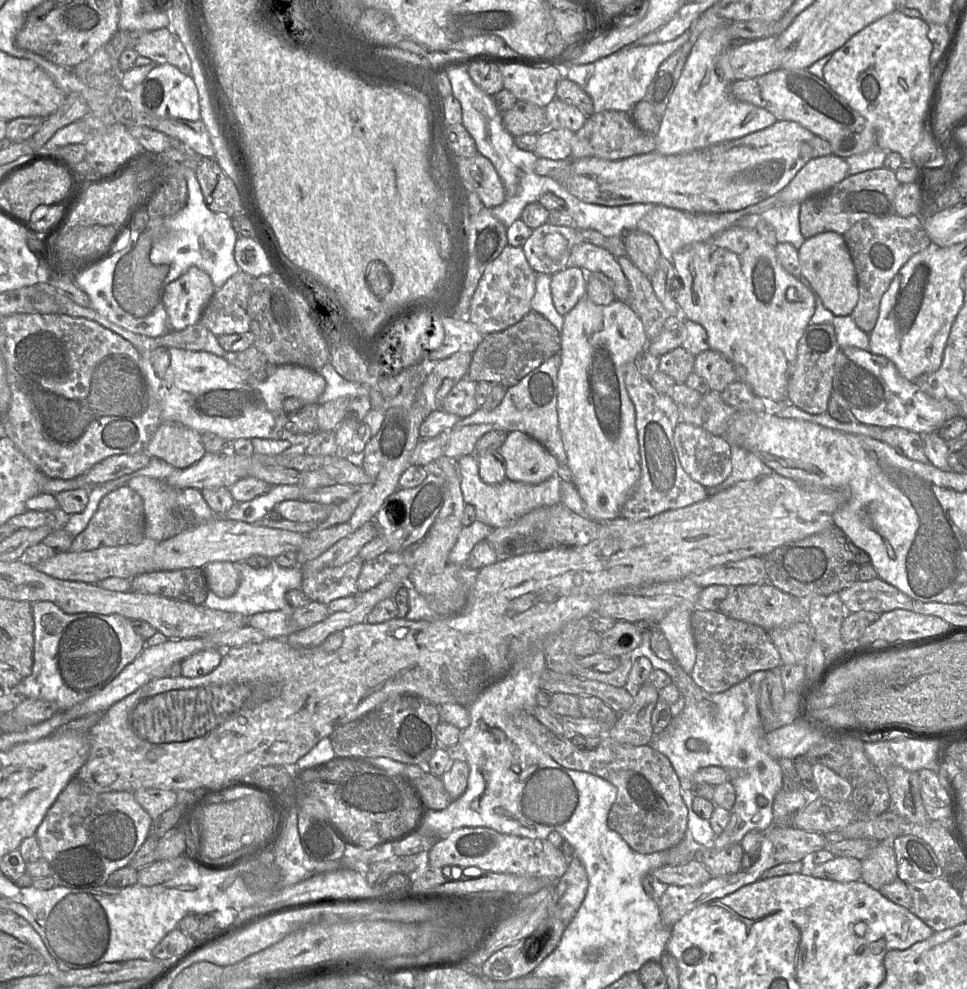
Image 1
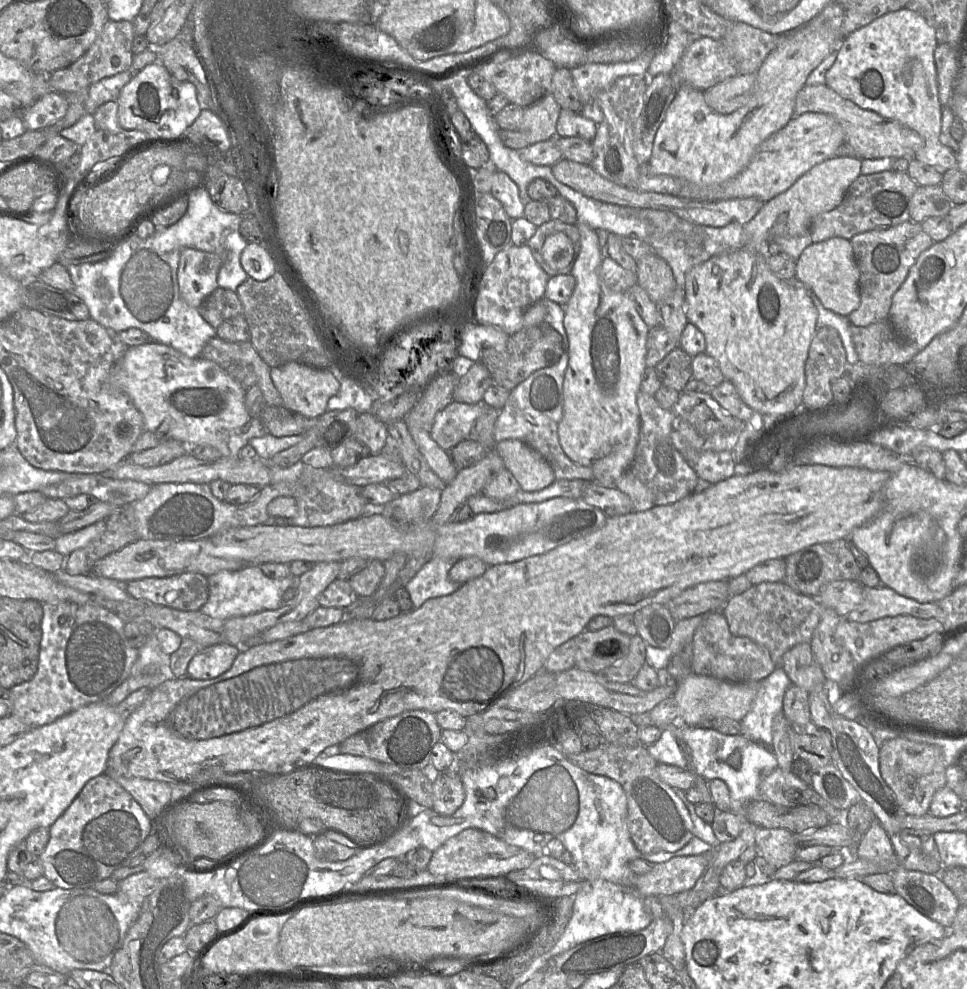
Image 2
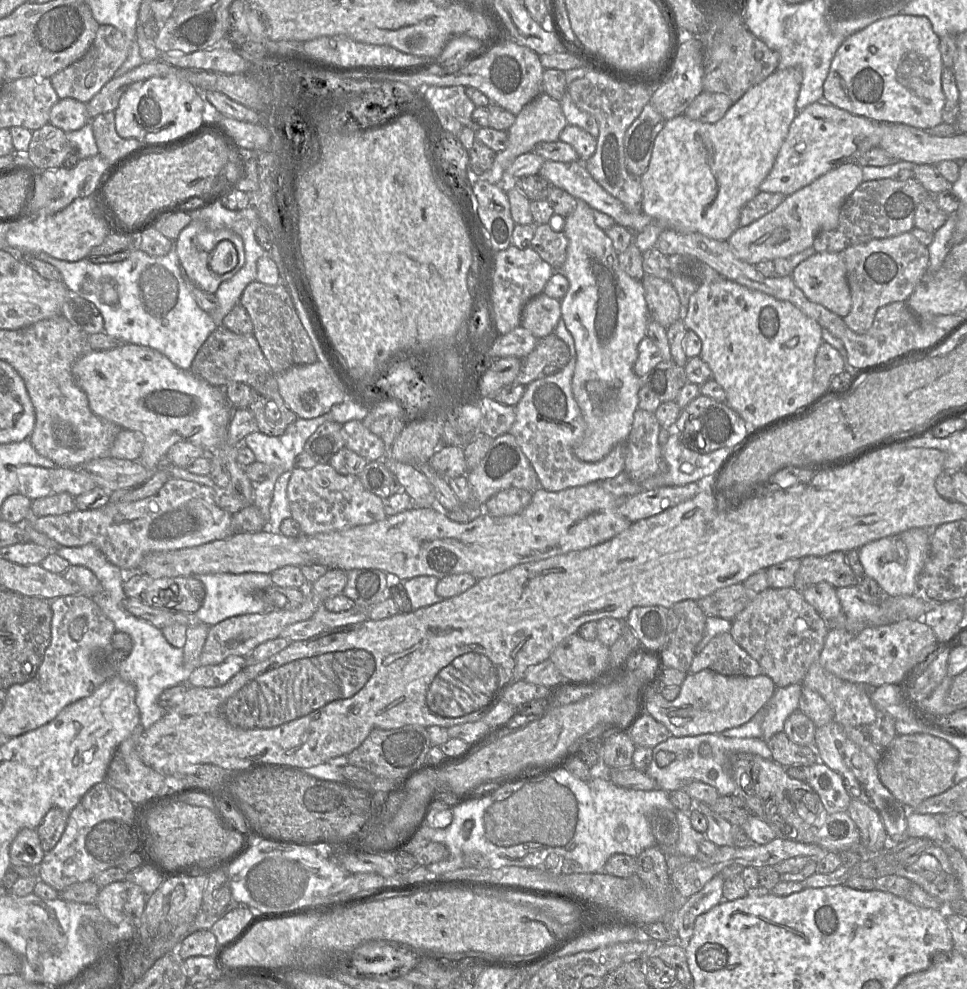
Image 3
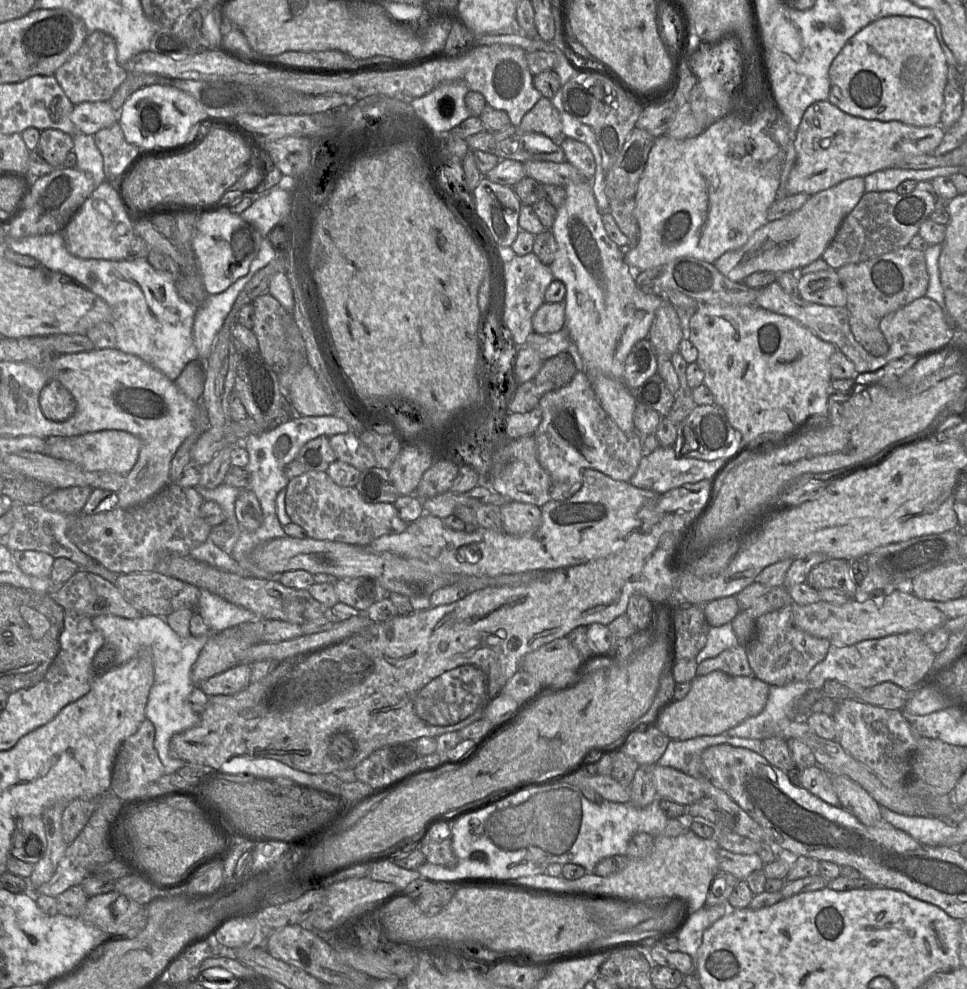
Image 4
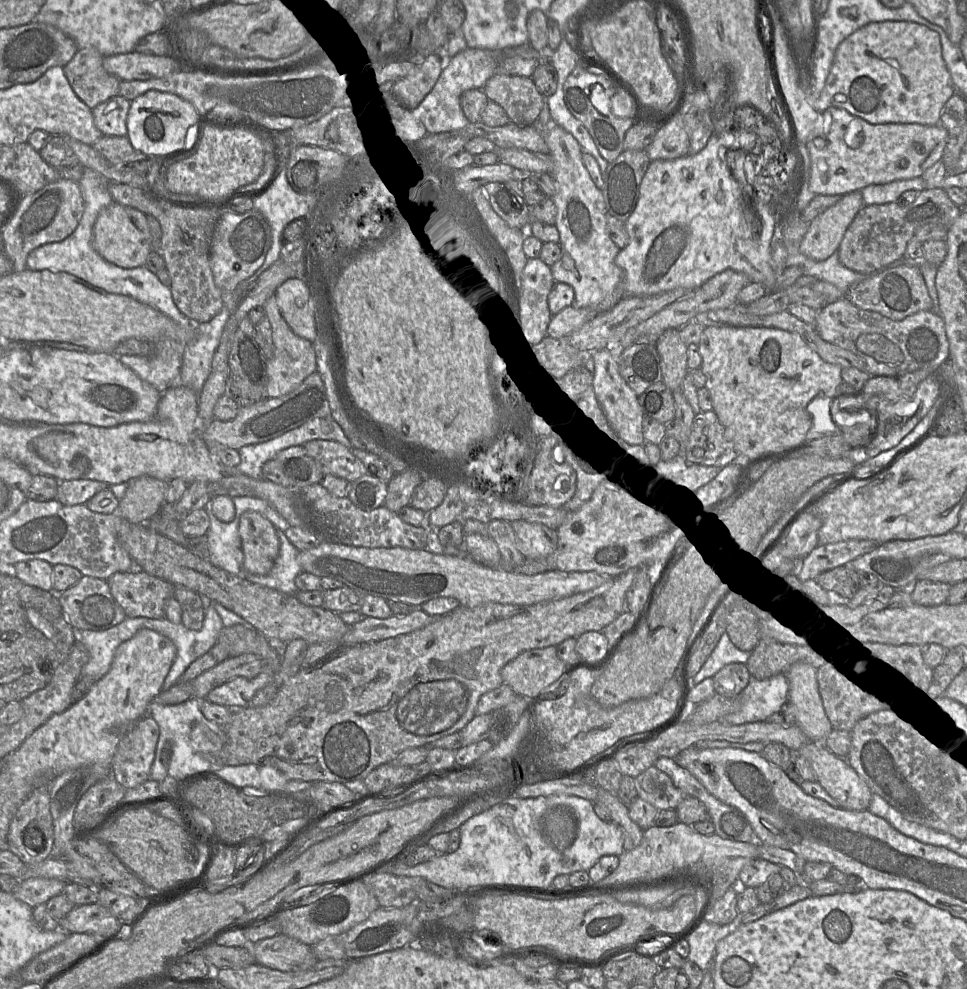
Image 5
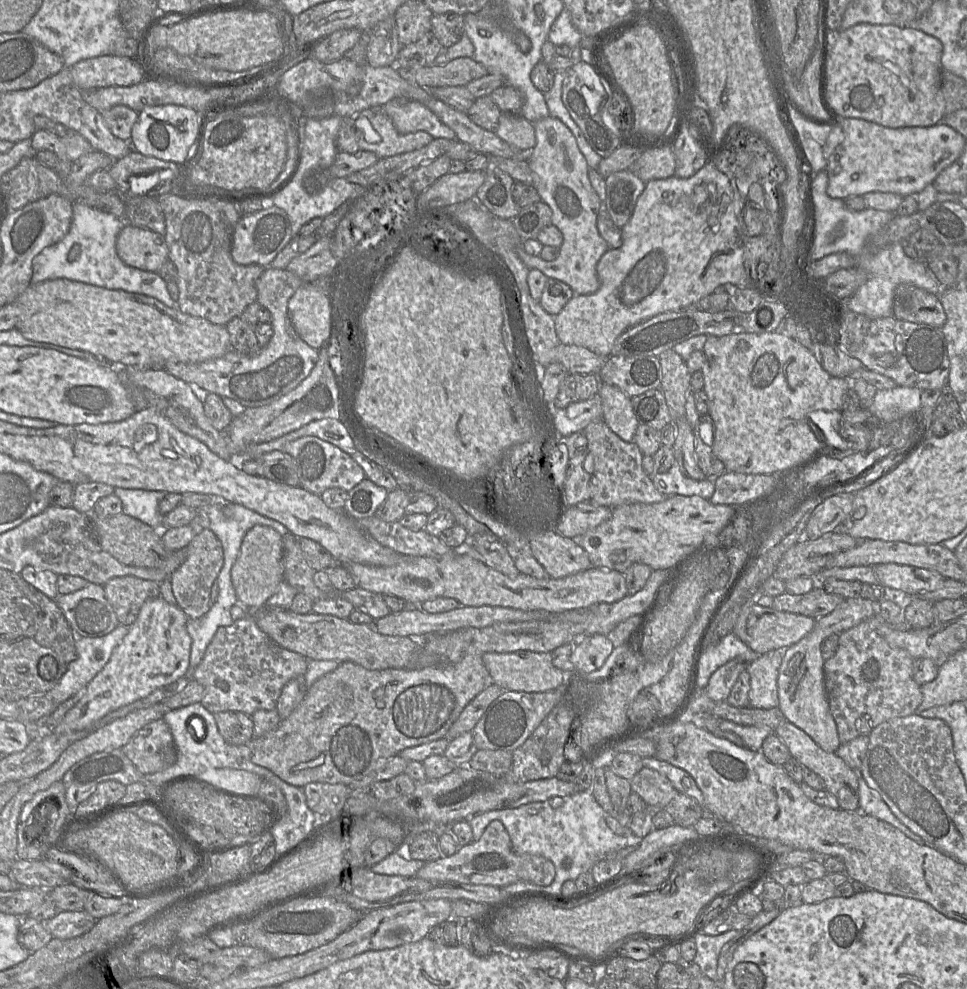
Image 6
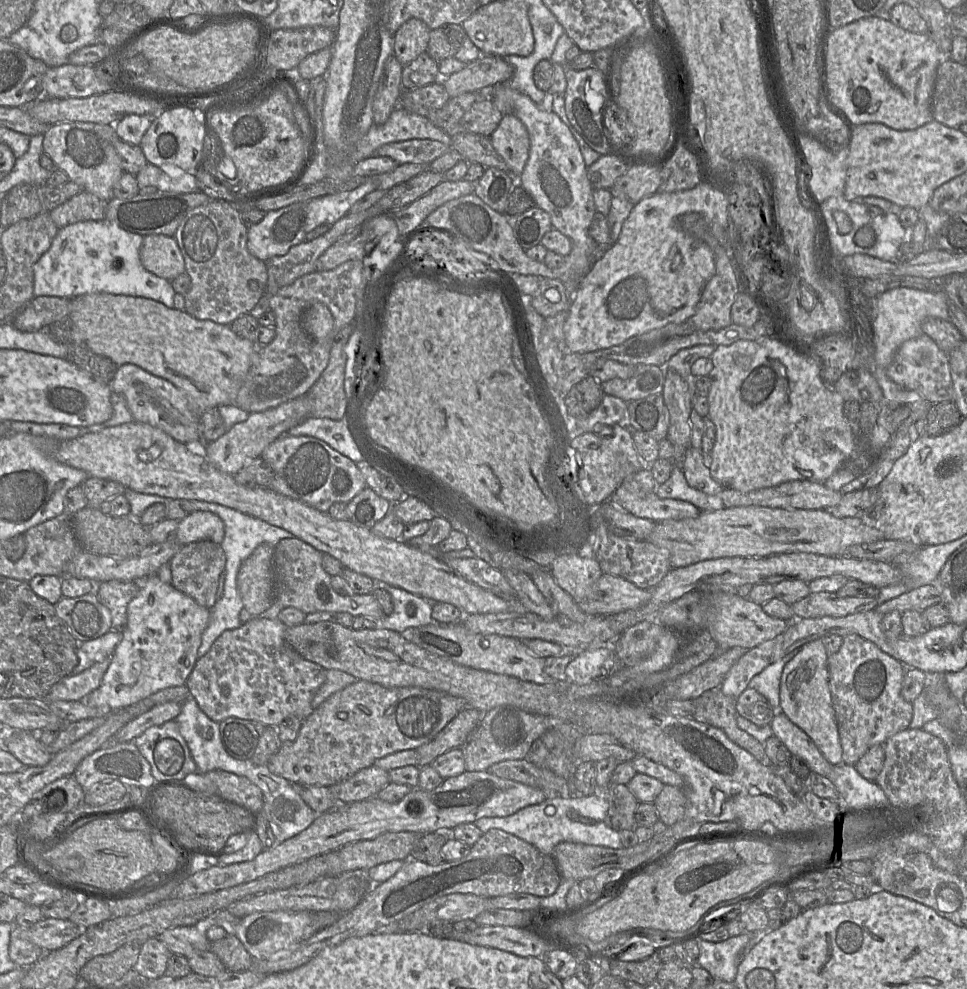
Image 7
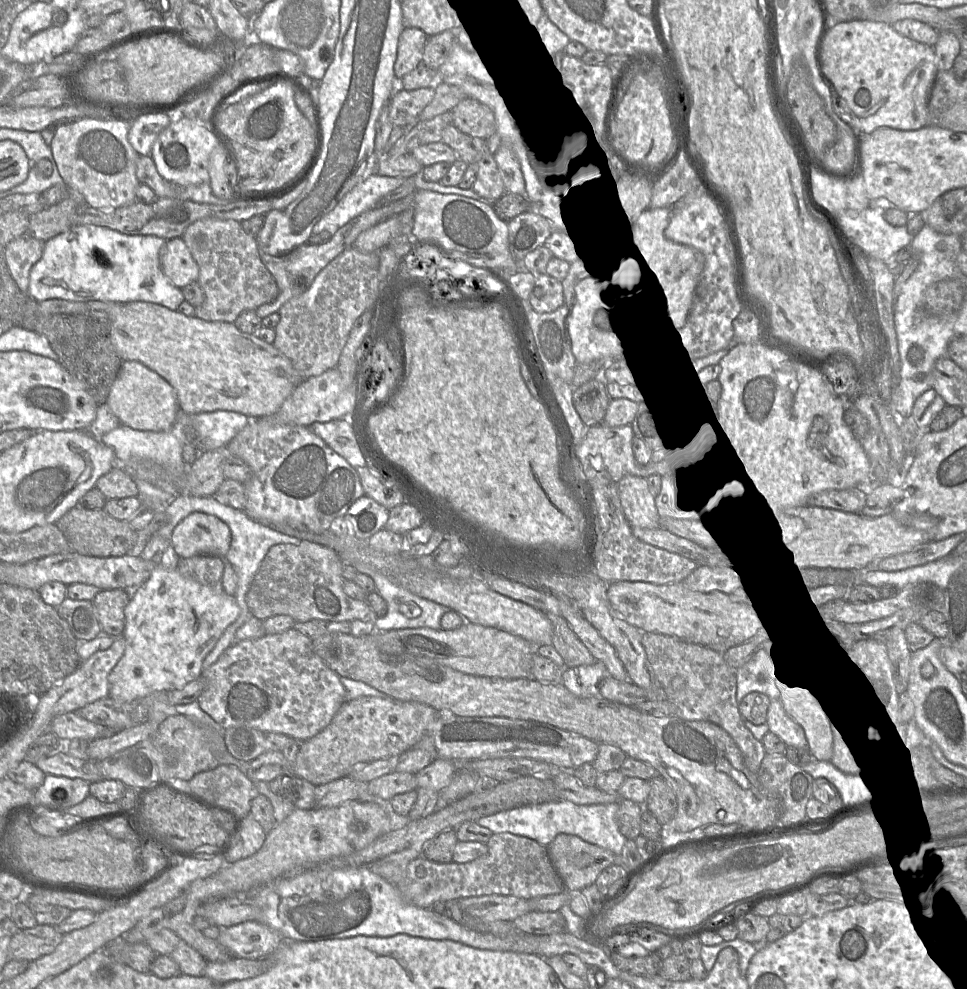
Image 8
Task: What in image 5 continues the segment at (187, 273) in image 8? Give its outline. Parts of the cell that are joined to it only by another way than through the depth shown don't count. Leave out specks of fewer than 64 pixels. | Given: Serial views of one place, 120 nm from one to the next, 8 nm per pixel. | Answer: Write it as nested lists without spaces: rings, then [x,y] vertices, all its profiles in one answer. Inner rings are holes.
[[[115,201],[104,208],[97,217],[93,228],[93,246],[105,260],[122,268],[143,266],[153,250],[151,240],[135,226],[125,206]]]

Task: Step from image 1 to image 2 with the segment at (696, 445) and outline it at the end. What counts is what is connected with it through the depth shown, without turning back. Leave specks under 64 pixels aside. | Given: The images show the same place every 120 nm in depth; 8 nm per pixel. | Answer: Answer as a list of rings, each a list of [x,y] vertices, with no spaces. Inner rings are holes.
[[[706,451],[700,454],[693,470],[700,479],[712,485],[726,480],[735,474],[740,474],[739,464],[735,464],[731,451]]]

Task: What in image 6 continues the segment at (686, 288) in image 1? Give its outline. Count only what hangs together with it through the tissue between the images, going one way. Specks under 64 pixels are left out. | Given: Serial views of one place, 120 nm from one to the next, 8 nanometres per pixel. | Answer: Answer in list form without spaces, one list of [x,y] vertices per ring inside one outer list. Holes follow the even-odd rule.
[[[776,332],[709,336],[702,351],[705,355],[701,369],[703,390],[708,397],[708,414],[715,426],[713,455],[723,462],[727,472],[781,474],[814,463],[827,447],[840,451],[853,446],[861,448],[859,433],[850,428],[848,439],[844,432],[843,398],[851,389],[851,381],[829,375],[812,353],[792,338]]]

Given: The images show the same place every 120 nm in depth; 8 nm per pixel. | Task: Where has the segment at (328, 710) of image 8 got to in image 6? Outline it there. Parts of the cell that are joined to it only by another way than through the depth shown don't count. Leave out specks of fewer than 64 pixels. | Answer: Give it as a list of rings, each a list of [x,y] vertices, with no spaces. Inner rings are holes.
[[[251,616],[234,621],[230,626],[220,627],[200,664],[193,670],[191,678],[204,688],[201,704],[212,714],[238,711],[252,715],[257,710],[273,710],[283,687],[292,679],[305,675],[309,660],[304,656],[280,647],[256,624]]]

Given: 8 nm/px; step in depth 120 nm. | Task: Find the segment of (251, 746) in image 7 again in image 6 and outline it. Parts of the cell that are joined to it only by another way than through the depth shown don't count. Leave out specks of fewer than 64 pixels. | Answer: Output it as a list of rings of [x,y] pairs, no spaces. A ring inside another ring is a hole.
[[[224,711],[213,714],[218,730],[224,740],[232,745],[249,745],[254,738],[254,724],[251,715],[238,711]]]

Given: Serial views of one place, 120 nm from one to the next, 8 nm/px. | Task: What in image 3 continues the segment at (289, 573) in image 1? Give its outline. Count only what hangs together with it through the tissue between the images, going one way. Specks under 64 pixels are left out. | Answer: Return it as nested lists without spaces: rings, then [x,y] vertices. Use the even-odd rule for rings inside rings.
[[[214,573],[193,576],[205,586],[206,596],[201,607],[193,614],[200,623],[208,627],[234,616],[247,614],[261,614],[268,612],[263,600],[258,596],[258,591],[274,585],[270,574],[265,573]]]

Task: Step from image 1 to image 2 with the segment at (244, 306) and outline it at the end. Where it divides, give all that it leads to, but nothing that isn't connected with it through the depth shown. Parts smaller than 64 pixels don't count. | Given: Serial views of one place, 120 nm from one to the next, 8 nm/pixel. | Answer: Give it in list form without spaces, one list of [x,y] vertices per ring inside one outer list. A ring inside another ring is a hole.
[[[221,287],[214,290],[197,309],[215,329],[225,320],[243,314],[243,306],[236,291]]]

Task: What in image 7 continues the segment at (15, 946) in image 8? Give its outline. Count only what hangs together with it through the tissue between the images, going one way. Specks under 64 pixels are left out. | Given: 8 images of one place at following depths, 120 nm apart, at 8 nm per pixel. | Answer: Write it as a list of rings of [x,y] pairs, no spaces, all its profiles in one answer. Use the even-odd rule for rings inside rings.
[[[44,918],[29,929],[22,929],[24,936],[33,944],[41,947],[45,952],[63,948],[81,935],[83,929],[69,919]]]

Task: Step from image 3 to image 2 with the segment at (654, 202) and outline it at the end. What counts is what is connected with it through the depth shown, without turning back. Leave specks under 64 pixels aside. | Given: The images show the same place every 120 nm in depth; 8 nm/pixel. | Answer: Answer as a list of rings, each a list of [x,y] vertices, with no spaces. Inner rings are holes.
[[[813,18],[794,33],[781,33],[786,38],[766,57],[756,72],[754,94],[743,107],[730,114],[714,111],[705,101],[704,91],[682,84],[670,104],[666,116],[654,138],[647,171],[653,175],[667,175],[686,180],[698,186],[725,182],[743,171],[758,146],[770,135],[783,128],[794,116],[798,91],[805,85],[808,75],[834,50],[839,51],[845,37],[831,29],[823,20]]]

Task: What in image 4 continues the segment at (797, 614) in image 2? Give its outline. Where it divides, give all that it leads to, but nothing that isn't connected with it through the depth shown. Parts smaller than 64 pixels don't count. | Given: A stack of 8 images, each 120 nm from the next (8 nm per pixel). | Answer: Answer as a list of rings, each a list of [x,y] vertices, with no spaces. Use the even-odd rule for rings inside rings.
[[[792,604],[758,617],[755,634],[744,645],[753,675],[769,685],[806,681],[812,668],[825,658],[830,646],[828,640],[807,634],[794,625]]]

